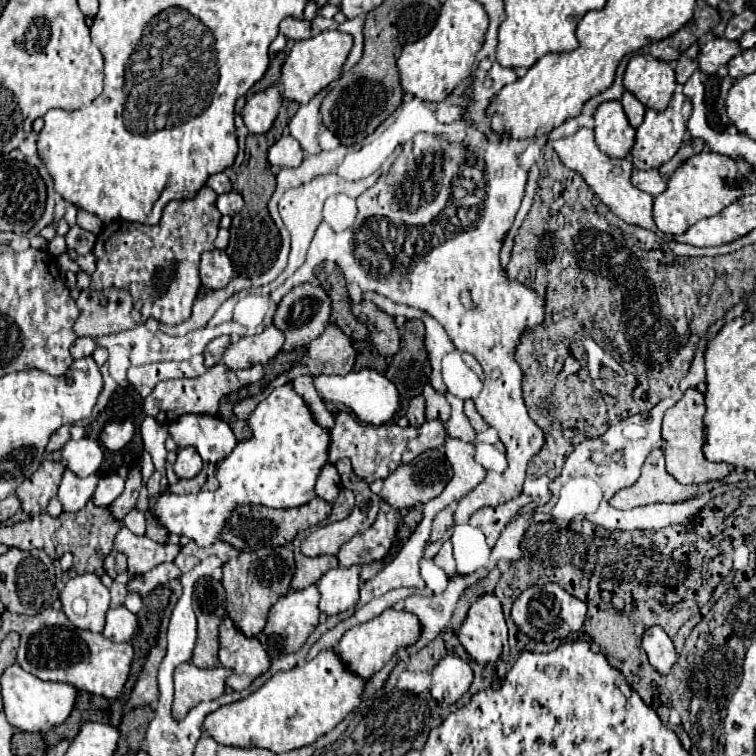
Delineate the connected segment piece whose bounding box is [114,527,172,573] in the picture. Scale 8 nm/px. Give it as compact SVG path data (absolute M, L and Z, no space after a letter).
M122 527L114 539L114 549L128 555L128 569L132 573L146 573L168 559L166 549L172 545L156 545L146 534L136 537L130 529Z

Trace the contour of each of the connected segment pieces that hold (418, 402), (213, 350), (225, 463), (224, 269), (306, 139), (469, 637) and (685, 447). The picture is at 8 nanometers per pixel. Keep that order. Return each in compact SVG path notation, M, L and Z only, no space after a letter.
M418 395L410 401L408 405L408 411L406 411L406 419L410 421L410 425L422 425L426 419L424 419L424 397Z
M226 335L212 339L206 345L206 351L204 351L204 365L206 367L214 367L216 363L220 363L222 361L222 353L224 353L228 343L230 343L230 337L226 337Z
M282 385L282 387L274 389L254 409L254 413L248 419L248 425L252 429L252 439L238 443L236 449L230 455L226 455L218 464L216 477L219 481L219 487L216 491L198 491L198 493L190 493L190 495L174 495L168 489L168 481L162 481L162 489L156 495L154 507L150 509L152 517L158 521L160 527L164 527L166 531L176 533L176 535L190 537L200 547L208 547L218 539L218 533L220 533L226 517L238 505L258 503L258 505L266 505L266 507L288 509L288 507L300 507L316 497L314 483L316 483L316 477L318 477L322 465L326 463L330 437L328 437L326 429L322 429L320 425L314 423L306 403L302 401L302 397L298 397L294 393L292 385Z
M220 249L204 251L200 257L200 279L208 289L224 289L232 279L232 263L228 255Z
M326 91L318 93L310 103L302 105L298 109L298 113L290 119L288 123L288 131L290 135L300 143L300 147L306 151L306 153L318 153L320 147L318 147L318 141L316 141L316 133L322 125L322 117L320 117L320 103L324 99Z
M486 593L470 605L458 637L468 655L478 663L490 663L500 657L502 645L508 639L508 627L494 593Z
M688 389L684 397L674 403L662 421L662 439L666 441L664 445L664 457L666 457L666 471L678 481L678 483L706 483L706 481L716 481L724 479L730 471L726 463L710 463L702 455L702 443L704 443L704 427L702 427L702 417L706 413L704 407L704 395L698 393L696 389Z

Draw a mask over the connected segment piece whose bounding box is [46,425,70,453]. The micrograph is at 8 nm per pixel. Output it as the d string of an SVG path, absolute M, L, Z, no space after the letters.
M64 425L64 427L60 427L60 429L50 437L46 451L48 451L48 453L52 453L52 451L56 451L56 449L62 449L62 447L64 447L64 443L66 443L68 439L70 439L68 425Z

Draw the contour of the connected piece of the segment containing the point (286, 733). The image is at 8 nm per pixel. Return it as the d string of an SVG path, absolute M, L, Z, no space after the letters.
M326 649L304 665L272 675L246 699L216 709L204 719L202 731L220 745L286 753L306 747L320 735L332 731L350 711L358 707L362 691L364 679L350 673L338 655L332 649Z

